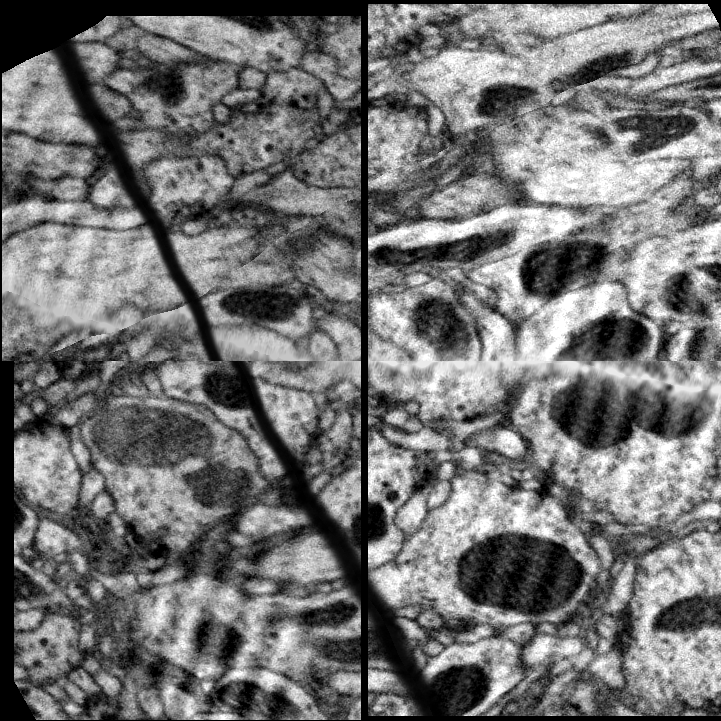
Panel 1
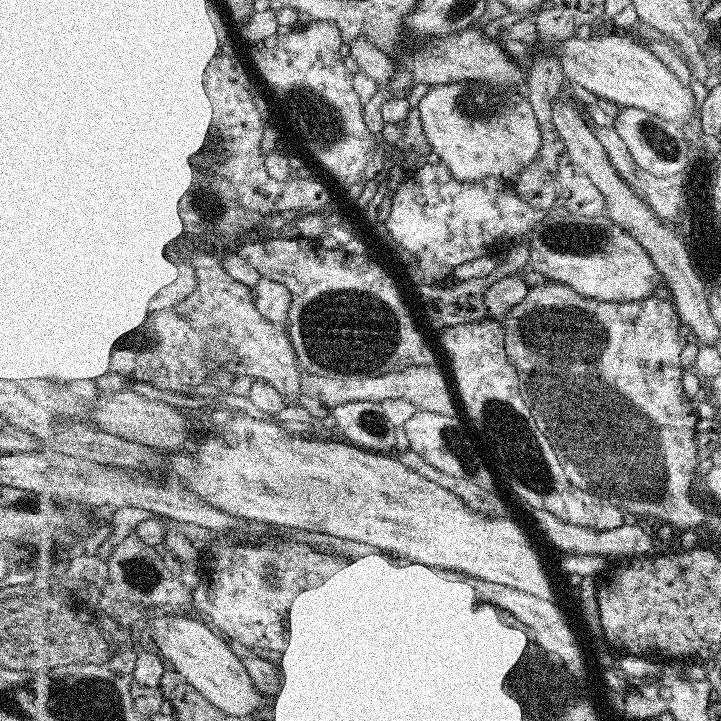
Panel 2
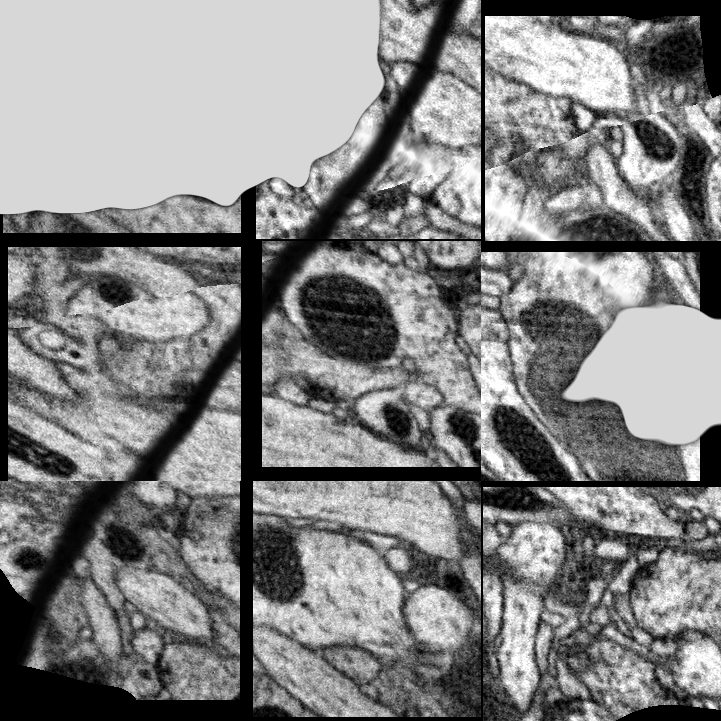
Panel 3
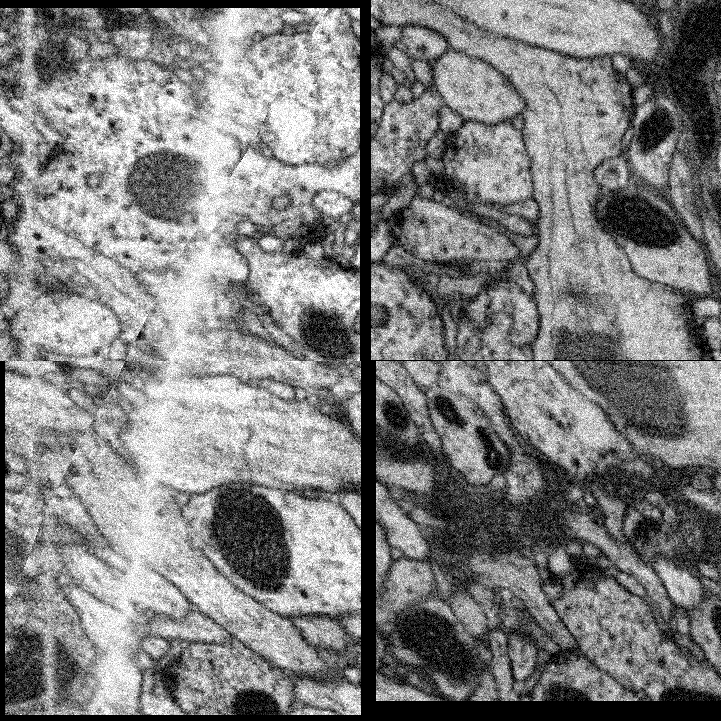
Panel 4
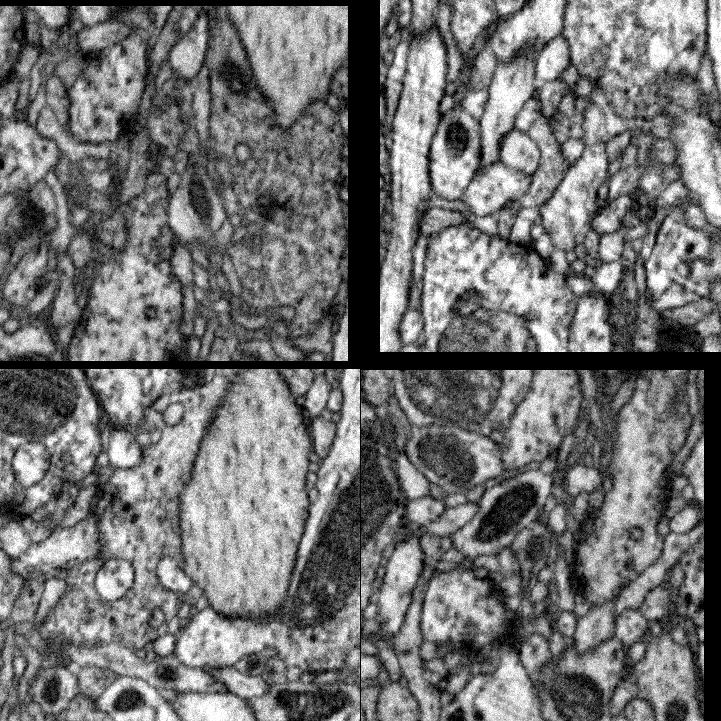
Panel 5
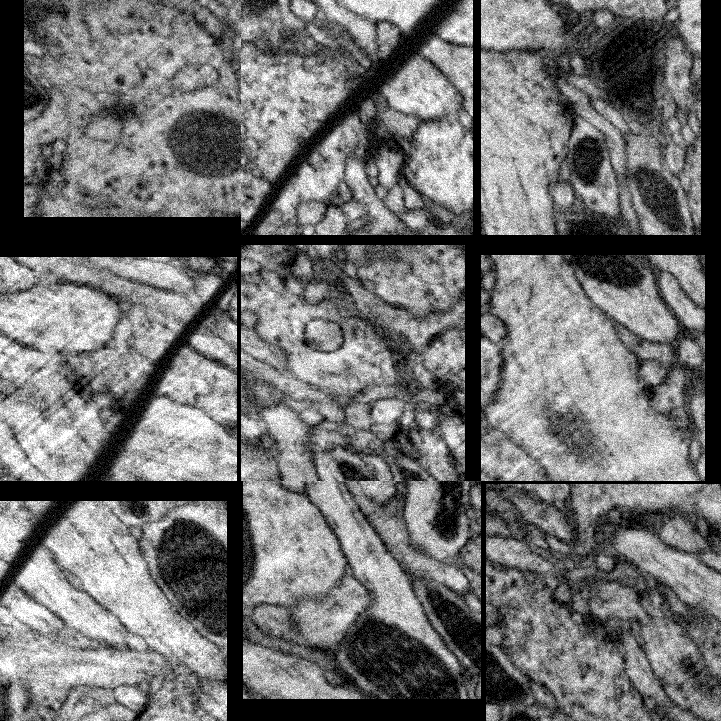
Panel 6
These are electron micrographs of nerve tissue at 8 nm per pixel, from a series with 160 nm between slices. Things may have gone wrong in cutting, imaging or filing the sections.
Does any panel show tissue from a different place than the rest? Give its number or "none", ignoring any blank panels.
5

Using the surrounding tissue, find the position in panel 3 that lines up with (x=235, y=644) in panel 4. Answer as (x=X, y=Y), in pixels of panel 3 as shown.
(x=230, y=646)

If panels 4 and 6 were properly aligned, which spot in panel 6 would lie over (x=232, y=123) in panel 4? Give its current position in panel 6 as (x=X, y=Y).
(x=250, y=118)

